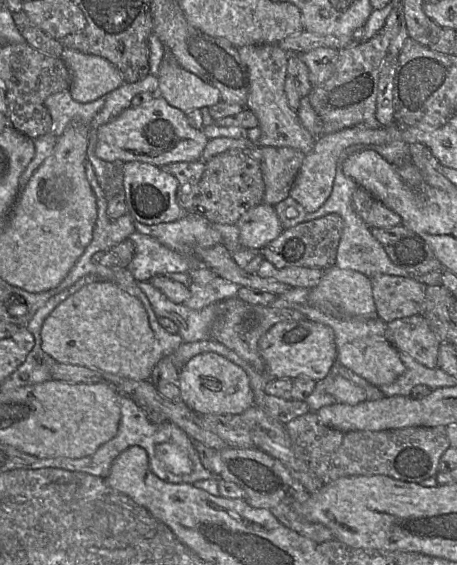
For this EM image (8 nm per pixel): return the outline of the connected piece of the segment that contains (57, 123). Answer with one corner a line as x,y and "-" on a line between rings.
69,90
50,95
44,101
44,105
52,118
52,133
59,138
71,121
90,125
92,119
104,106
105,100
106,97
102,96
92,102
76,102

